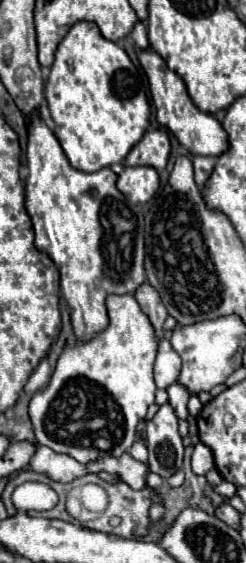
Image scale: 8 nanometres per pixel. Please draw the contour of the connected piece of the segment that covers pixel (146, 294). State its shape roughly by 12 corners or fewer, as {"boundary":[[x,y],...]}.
{"boundary":[[142,284],[134,298],[150,318],[156,336],[164,332],[168,312],[158,292]]}

